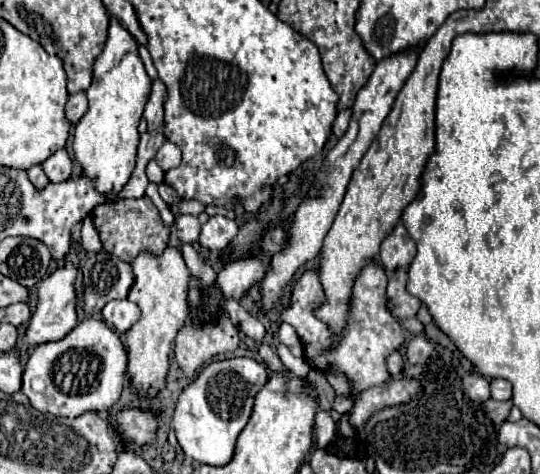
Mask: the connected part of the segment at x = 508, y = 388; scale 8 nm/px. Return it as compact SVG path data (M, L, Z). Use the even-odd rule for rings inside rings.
M492 379L490 391L492 391L492 399L496 399L496 401L512 399L512 385L506 379Z

